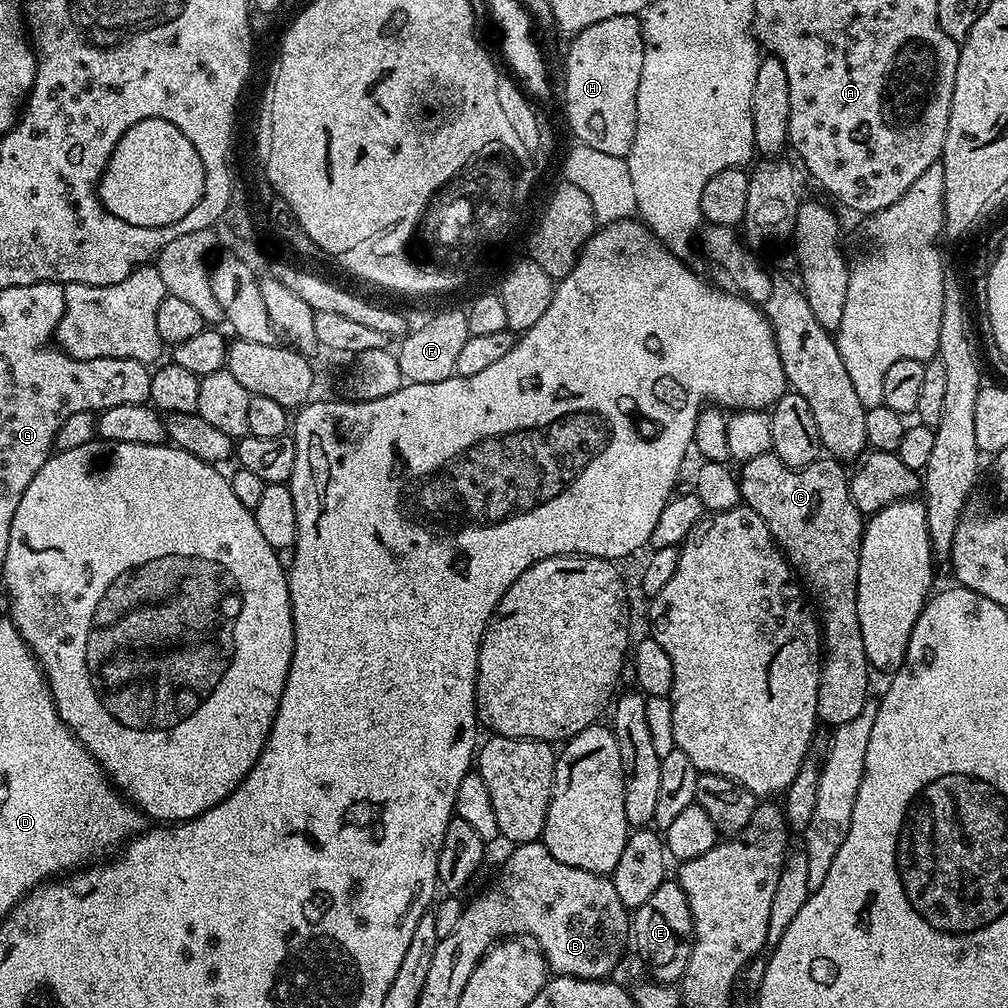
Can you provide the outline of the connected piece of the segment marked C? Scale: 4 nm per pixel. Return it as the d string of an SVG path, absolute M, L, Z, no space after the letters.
M773 451L743 461L738 468L742 503L766 522L780 551L810 596L812 591L814 604L816 599L822 629L816 715L819 723L827 726L851 722L870 698L870 665L866 646L862 646L856 605L860 543L866 520L848 492L850 476L847 471L844 473L844 468L835 458L821 458L805 468L788 468Z

